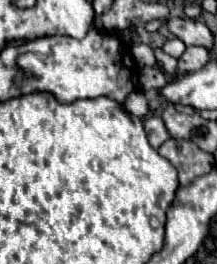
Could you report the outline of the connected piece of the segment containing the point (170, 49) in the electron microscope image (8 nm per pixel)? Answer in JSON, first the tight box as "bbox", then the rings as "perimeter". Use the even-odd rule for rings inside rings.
{"bbox":[162,38,186,59],"perimeter":[[[178,38],[168,39],[165,44],[162,46],[162,50],[174,57],[174,59],[178,59],[184,51],[186,51],[186,45],[180,41]]]}

